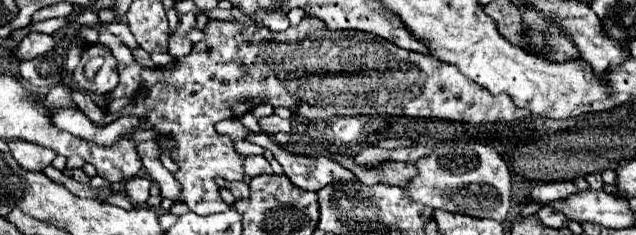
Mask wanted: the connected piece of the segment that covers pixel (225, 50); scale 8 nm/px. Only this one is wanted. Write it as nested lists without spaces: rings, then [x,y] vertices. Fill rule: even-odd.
[[[306,16],[298,26],[290,26],[284,32],[272,32],[268,28],[258,26],[242,26],[238,22],[212,20],[206,24],[204,34],[206,36],[198,44],[194,44],[188,56],[176,58],[164,68],[150,70],[138,64],[118,66],[120,82],[112,90],[114,98],[138,94],[140,84],[146,84],[148,94],[144,98],[138,98],[138,102],[134,102],[132,106],[124,108],[122,114],[106,112],[106,120],[102,122],[108,124],[124,114],[136,114],[144,118],[144,128],[156,128],[160,136],[172,136],[176,140],[172,160],[180,166],[180,170],[174,174],[176,180],[182,184],[180,200],[186,202],[188,208],[200,216],[210,216],[230,208],[218,194],[218,186],[214,182],[216,176],[222,176],[224,180],[244,180],[244,156],[236,152],[230,136],[222,136],[214,130],[214,124],[224,118],[238,118],[250,112],[260,102],[296,110],[296,116],[306,116],[310,120],[356,114],[444,118],[464,122],[492,122],[492,120],[512,122],[524,118],[524,110],[516,108],[506,94],[492,96],[486,88],[468,82],[468,78],[464,78],[452,64],[440,62],[434,56],[402,50],[374,34],[354,30],[330,32],[318,18]],[[242,64],[250,66],[248,72],[242,72]]]

